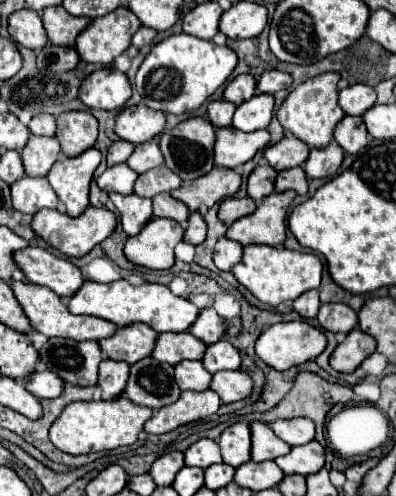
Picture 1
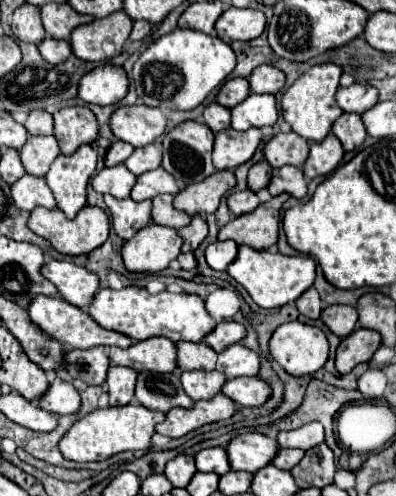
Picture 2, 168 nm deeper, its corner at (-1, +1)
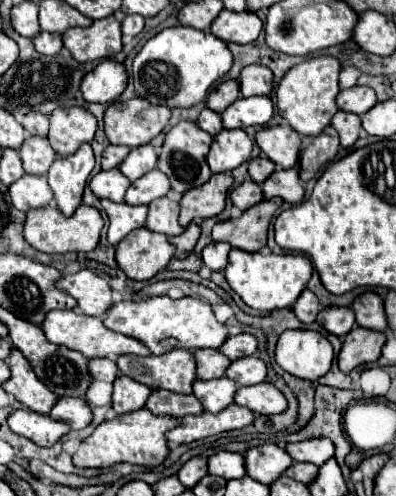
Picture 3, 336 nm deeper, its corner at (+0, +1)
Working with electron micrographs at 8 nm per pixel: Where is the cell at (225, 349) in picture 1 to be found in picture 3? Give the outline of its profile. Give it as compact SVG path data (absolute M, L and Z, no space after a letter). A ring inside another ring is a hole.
M257 356L239 358L239 360L235 360L227 368L227 378L231 378L233 382L237 382L239 386L261 384L261 382L265 382L265 376L267 376L267 366Z

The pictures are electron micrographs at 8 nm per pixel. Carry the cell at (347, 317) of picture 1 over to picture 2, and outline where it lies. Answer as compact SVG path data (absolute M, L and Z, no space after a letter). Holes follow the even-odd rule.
M326 306L320 318L336 336L346 338L358 322L358 312L352 306Z

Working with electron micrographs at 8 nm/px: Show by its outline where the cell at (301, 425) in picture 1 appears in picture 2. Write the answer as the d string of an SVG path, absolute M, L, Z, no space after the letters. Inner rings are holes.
M308 422L296 430L282 430L278 434L278 446L282 448L308 450L320 442L324 442L324 430L320 422Z

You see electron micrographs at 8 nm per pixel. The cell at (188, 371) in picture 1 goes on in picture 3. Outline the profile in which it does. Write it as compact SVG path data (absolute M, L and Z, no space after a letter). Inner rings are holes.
M217 378L217 380L195 380L193 394L199 398L203 408L211 414L219 414L227 406L233 404L233 398L237 394L239 386L229 378Z

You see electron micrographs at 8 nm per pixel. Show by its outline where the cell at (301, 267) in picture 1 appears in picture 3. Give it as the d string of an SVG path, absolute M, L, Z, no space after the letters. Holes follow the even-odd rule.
M233 248L229 252L229 262L223 270L225 280L229 286L241 296L241 300L261 312L271 312L279 308L291 306L303 288L307 286L311 274L313 274L313 264L307 256L303 254L251 254L251 252L241 252Z

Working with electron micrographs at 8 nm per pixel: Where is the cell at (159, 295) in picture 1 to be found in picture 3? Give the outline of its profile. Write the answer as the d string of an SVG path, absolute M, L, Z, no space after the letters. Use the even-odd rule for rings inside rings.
M153 296L143 302L117 302L103 316L103 324L113 332L121 332L125 336L143 342L155 356L167 354L175 348L217 350L229 336L227 328L217 322L211 304L189 296L181 300L171 300L167 296Z

